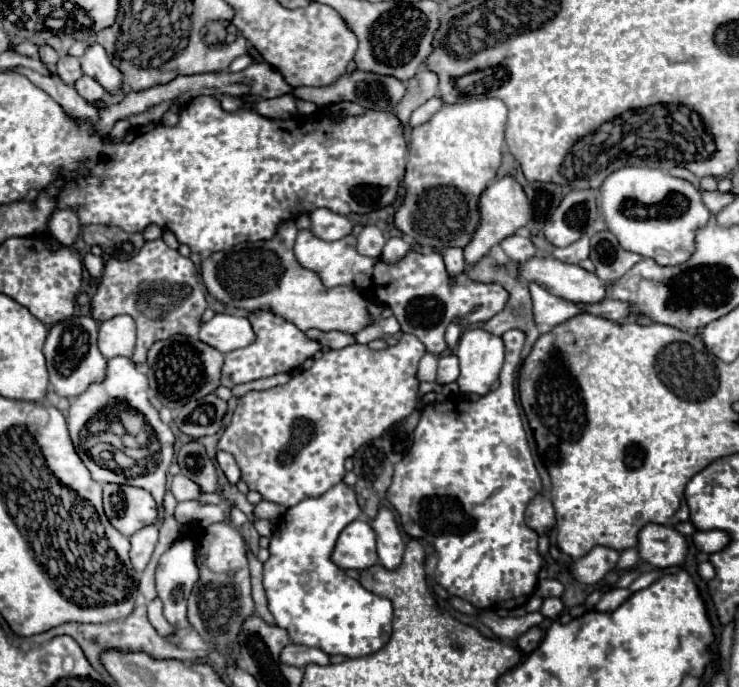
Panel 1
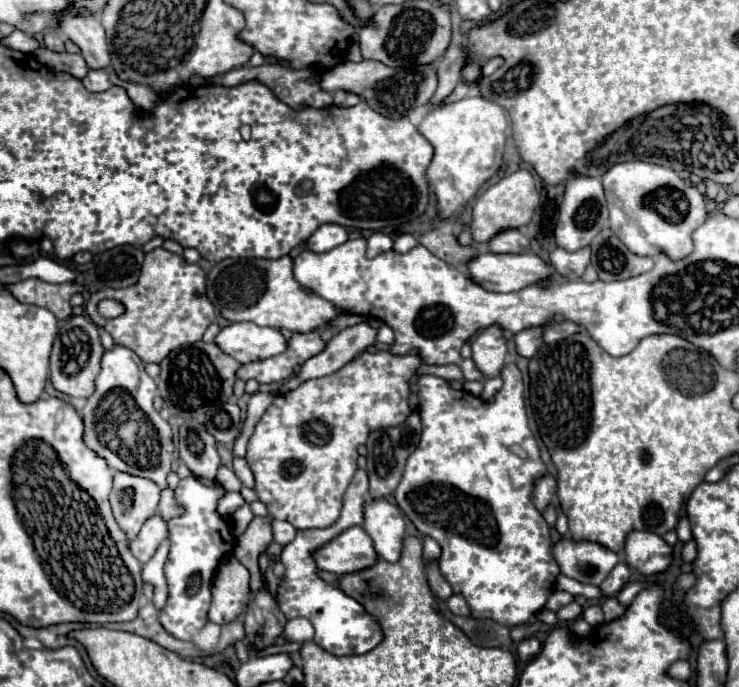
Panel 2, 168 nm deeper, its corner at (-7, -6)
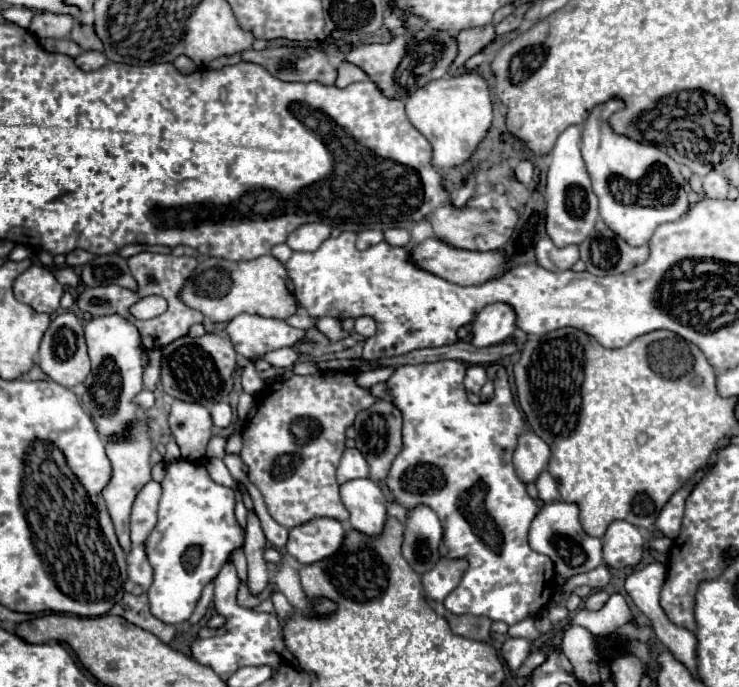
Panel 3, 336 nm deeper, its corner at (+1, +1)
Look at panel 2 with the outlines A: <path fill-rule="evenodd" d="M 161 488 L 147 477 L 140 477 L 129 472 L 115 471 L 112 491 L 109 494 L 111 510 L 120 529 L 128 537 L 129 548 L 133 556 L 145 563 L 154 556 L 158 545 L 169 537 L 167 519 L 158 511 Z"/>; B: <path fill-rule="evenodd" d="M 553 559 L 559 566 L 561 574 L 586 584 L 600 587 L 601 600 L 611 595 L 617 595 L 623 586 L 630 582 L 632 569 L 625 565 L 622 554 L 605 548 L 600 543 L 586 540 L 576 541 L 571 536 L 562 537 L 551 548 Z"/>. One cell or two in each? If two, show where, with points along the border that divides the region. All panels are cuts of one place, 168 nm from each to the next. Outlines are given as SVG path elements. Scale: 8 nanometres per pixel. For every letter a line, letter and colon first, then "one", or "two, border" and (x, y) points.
A: two, border (156, 513), (154, 512), (143, 522), (135, 538), (129, 541)
B: two, border (622, 560), (605, 576), (599, 585)

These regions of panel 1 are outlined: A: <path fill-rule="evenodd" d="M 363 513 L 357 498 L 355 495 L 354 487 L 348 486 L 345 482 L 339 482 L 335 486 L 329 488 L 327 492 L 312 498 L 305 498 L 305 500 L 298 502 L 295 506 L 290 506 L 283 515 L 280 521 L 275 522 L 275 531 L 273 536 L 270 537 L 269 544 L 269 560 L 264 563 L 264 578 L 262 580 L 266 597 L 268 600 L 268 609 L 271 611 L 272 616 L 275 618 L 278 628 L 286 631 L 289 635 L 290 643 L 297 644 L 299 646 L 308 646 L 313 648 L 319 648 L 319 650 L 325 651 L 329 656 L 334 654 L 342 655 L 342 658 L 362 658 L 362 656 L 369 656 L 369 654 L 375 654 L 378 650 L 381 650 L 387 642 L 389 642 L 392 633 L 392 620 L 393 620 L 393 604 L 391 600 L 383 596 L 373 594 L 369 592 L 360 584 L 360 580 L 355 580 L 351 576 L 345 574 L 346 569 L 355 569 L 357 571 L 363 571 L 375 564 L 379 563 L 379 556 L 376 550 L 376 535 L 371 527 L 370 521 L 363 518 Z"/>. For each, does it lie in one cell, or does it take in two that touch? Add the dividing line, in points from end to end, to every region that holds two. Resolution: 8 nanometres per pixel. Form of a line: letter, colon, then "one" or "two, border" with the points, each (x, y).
A: two, border (362, 517), (351, 521), (340, 532), (332, 549), (332, 559), (345, 569)

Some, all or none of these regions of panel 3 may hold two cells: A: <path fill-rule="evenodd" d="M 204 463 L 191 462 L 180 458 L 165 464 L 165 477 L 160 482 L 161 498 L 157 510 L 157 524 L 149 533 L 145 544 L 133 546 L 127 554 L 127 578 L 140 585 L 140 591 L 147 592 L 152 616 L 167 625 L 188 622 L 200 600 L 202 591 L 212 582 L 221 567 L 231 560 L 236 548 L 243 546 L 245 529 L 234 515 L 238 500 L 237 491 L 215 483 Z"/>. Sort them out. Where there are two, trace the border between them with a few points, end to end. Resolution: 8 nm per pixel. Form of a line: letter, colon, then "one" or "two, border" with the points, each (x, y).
A: two, border (145, 544), (144, 551), (148, 563), (152, 567), (152, 581), (147, 591)

